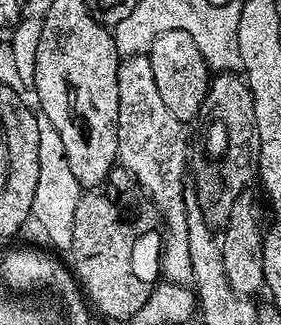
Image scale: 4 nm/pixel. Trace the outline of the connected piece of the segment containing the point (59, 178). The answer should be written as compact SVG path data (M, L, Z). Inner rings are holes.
M39 115L40 126L40 179L36 185L33 219L38 219L42 232L62 250L72 246L72 222L76 222L76 206L84 191L78 179L72 174L72 166L68 166L68 153L64 151L64 141L60 138L60 130L48 122L48 118Z

